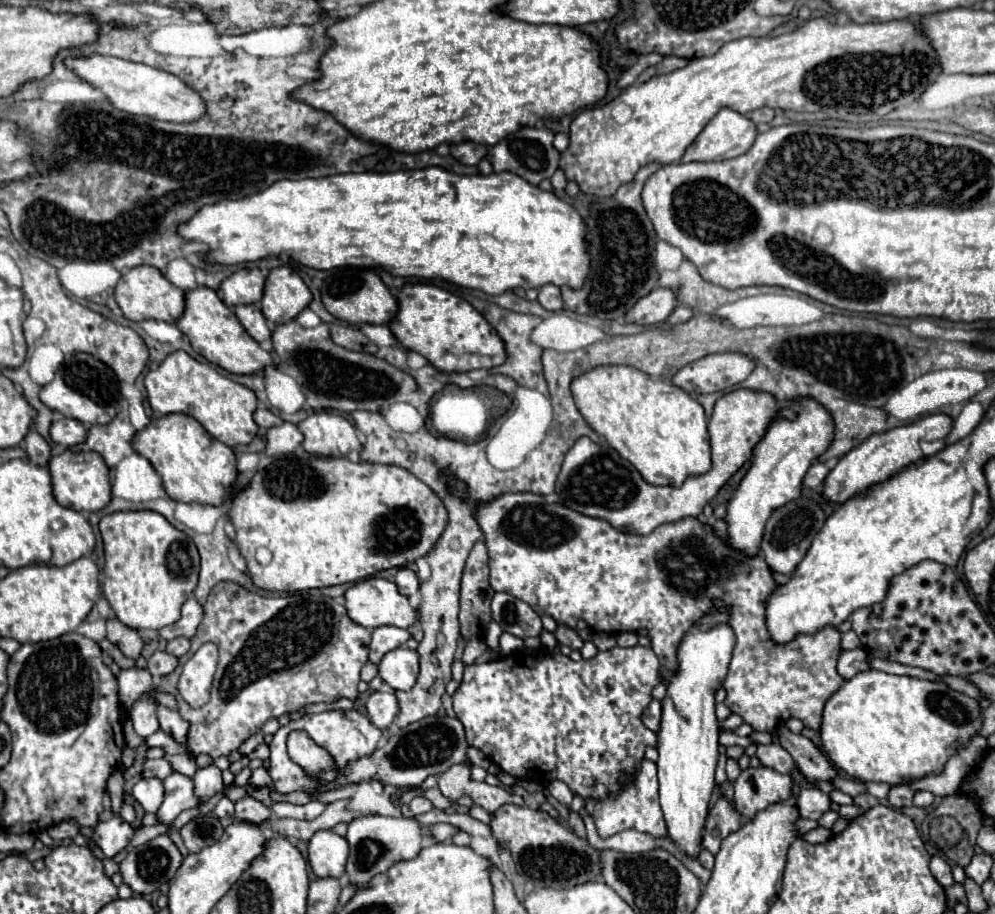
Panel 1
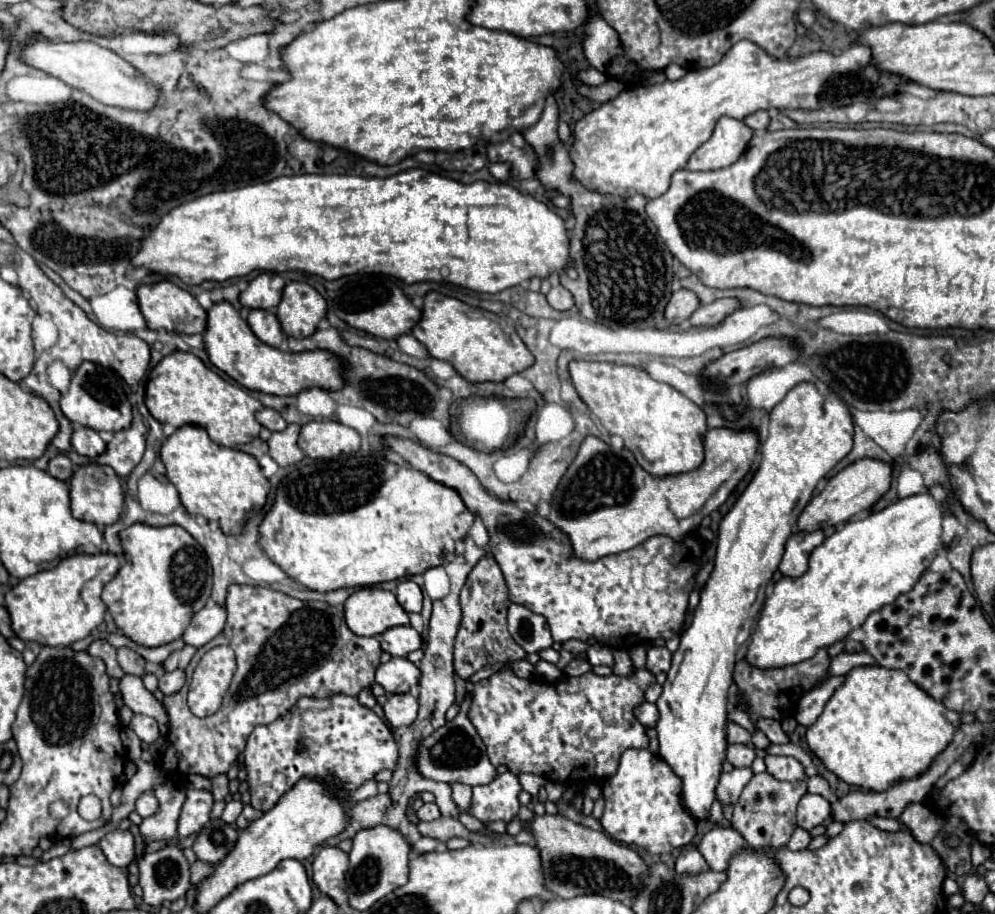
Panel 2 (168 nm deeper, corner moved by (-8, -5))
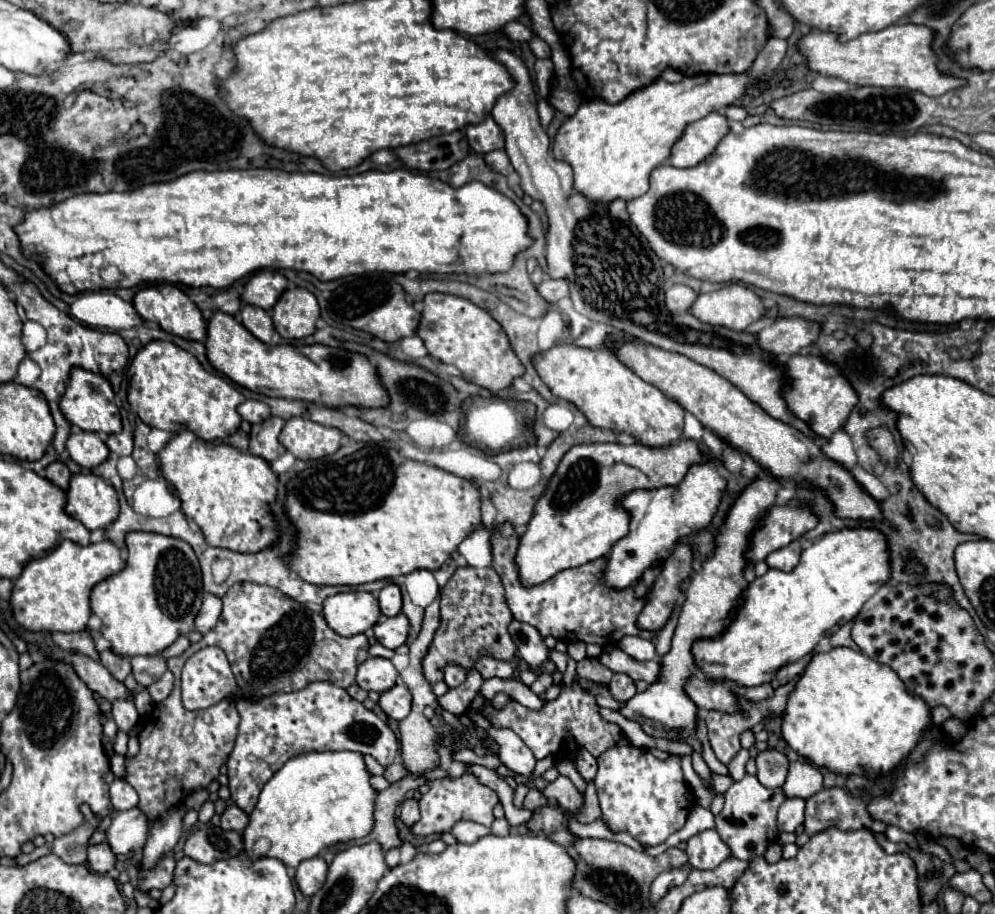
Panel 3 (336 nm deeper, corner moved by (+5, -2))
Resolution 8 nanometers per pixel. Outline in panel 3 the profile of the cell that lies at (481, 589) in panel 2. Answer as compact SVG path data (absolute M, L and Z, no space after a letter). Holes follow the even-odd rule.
M457 568L445 588L441 588L441 626L437 628L433 642L423 658L423 676L435 684L443 680L445 664L473 664L477 656L489 654L499 660L511 660L517 652L507 626L513 622L513 614L505 602L503 584L493 568Z

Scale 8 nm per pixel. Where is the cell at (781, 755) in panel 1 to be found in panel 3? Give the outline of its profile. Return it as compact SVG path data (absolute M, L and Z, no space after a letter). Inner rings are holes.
M769 748L765 752L759 752L755 762L757 762L757 780L767 788L781 788L789 768L789 760L785 758L785 754Z

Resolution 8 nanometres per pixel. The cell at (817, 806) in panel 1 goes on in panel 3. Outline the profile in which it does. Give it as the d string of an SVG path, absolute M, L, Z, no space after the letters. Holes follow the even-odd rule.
M785 800L777 814L777 830L779 832L795 832L803 824L805 802L803 800Z

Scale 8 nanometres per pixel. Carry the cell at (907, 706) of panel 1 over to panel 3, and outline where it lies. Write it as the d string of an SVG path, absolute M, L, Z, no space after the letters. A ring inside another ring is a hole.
M835 646L829 652L817 652L799 674L795 688L787 698L781 734L799 756L807 758L815 766L841 774L883 776L889 774L917 746L929 722L931 712L927 704L919 696L911 694L889 666L877 664L863 652Z

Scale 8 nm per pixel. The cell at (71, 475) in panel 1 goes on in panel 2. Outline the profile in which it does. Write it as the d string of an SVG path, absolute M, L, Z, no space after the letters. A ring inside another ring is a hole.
M86 463L76 467L76 471L70 477L70 503L72 503L72 515L76 519L90 521L98 527L114 523L114 519L118 519L124 509L124 491L120 477L114 473L112 467L100 463Z

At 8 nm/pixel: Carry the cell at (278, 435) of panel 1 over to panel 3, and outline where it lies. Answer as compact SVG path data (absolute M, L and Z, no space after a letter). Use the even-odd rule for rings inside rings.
M271 416L265 422L261 422L259 426L253 426L249 452L255 454L255 456L265 458L269 462L277 460L285 452L285 448L277 440L279 438L279 432L283 430L283 424L285 424L285 420Z

